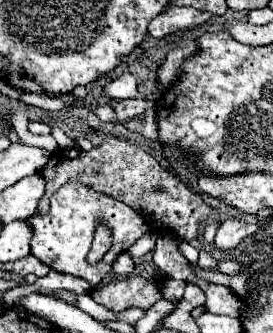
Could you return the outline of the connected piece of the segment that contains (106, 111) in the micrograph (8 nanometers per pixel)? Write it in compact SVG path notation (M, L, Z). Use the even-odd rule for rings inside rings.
M87 104L87 108L89 108L95 116L99 116L101 122L113 122L113 120L115 120L115 112L113 112L111 106L91 106L91 104Z

